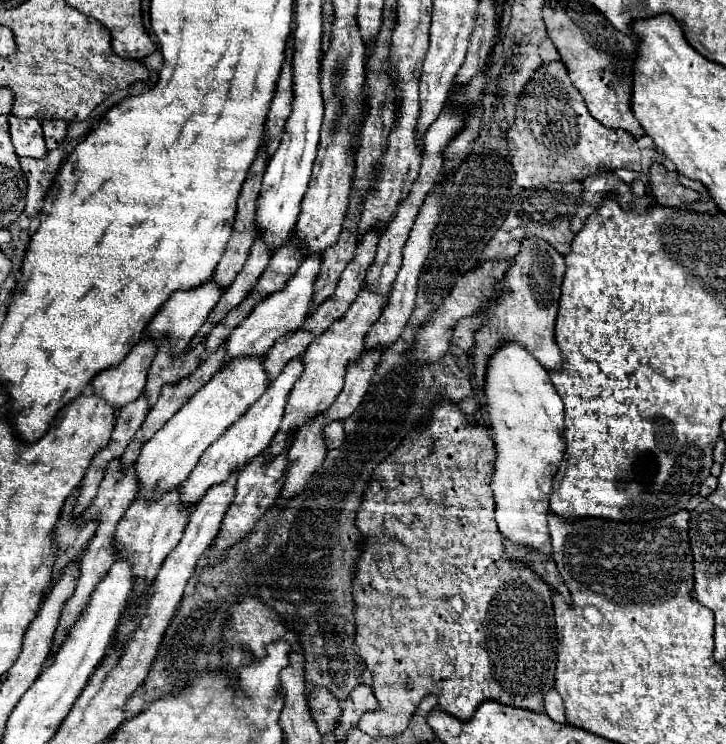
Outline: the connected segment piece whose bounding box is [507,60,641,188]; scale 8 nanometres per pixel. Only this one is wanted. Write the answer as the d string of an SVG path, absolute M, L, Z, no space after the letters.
M561 60L539 66L533 78L525 84L517 102L517 118L507 132L507 146L513 160L517 184L523 188L553 182L569 184L585 180L591 174L617 168L641 172L641 154L637 140L633 140L633 136L625 130L599 124L589 114L583 96L573 86L569 72Z

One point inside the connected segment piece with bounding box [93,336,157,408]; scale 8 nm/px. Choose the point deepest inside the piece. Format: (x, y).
(121, 384)

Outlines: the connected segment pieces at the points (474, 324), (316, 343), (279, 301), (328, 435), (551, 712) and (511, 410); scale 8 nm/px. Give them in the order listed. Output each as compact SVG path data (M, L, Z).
M477 316L471 318L461 318L457 322L457 326L453 328L453 336L451 336L451 344L455 344L461 350L469 350L473 346L473 332L481 326L481 320L477 320Z
M363 288L359 292L357 300L347 310L347 314L341 320L337 320L335 324L331 324L325 332L321 332L313 340L313 344L309 344L309 348L303 354L305 372L301 374L301 378L297 380L297 384L293 386L293 390L289 394L289 402L287 402L287 408L285 408L281 428L279 428L279 432L275 434L275 440L269 446L269 456L275 456L277 452L281 452L285 448L285 438L287 438L289 430L299 428L299 424L305 424L315 414L325 412L335 402L337 394L343 388L343 378L345 378L347 364L351 360L359 360L359 356L363 354L365 336L371 330L371 326L377 322L377 318L381 316L387 300L389 300L389 296L369 292L367 288Z
M319 252L307 254L305 260L301 262L301 266L297 268L297 272L285 284L285 288L279 290L279 292L273 292L269 298L259 302L253 308L251 316L245 318L239 326L233 328L231 336L227 338L227 348L229 348L229 358L227 360L231 360L231 356L265 354L277 338L301 328L301 324L309 316L309 308L313 304L313 288L315 288L319 272L321 272L321 254Z
M329 422L323 428L323 440L327 444L327 448L337 448L341 446L341 440L345 438L345 432L341 428L341 422Z
M551 688L545 694L545 712L549 718L553 718L555 722L565 722L565 708L563 708L563 700L559 696L559 692L555 688Z
M515 340L503 342L489 356L483 386L489 434L497 450L491 490L495 494L495 522L499 532L511 542L551 554L547 512L551 482L565 452L563 402L557 396L547 370Z

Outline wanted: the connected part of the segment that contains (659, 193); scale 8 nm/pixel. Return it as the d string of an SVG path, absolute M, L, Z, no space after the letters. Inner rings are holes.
M653 162L649 168L649 192L661 204L681 204L695 202L699 194L679 182L677 172L669 172L661 162Z

